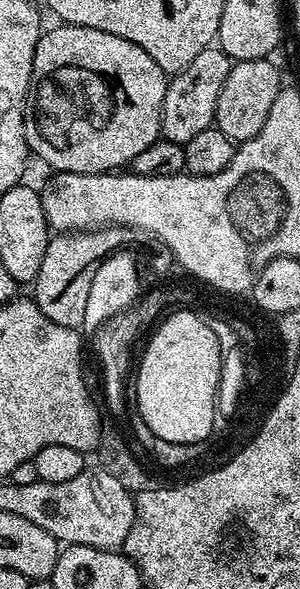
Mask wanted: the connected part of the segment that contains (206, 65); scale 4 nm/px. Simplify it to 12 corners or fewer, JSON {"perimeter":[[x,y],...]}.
{"perimeter":[[209,46],[169,79],[163,139],[186,145],[215,125],[233,63]]}

